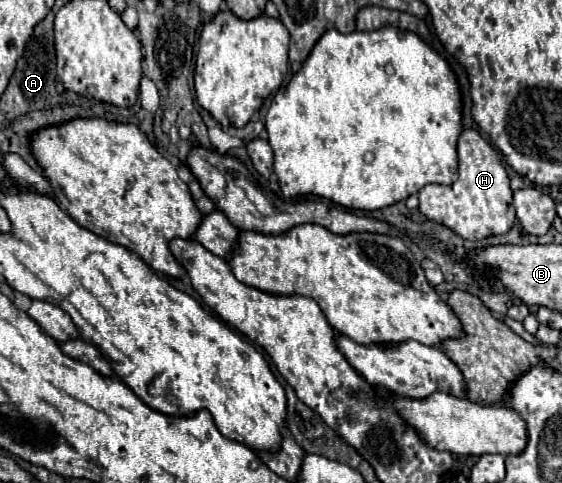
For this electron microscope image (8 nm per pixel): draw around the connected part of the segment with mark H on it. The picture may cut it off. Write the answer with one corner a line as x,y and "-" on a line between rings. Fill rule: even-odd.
465,129
457,143
459,153
459,179
451,187
453,197
431,197
431,185
419,191
419,211
453,229
457,235
469,241
481,241
491,235
507,233
515,223
515,207
513,207
513,193
509,187
509,175
499,159
497,151
475,131

